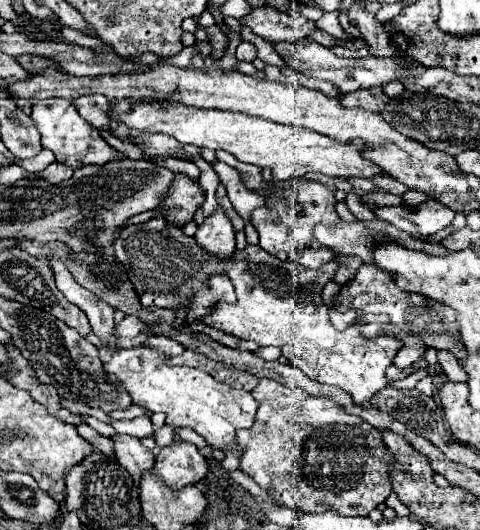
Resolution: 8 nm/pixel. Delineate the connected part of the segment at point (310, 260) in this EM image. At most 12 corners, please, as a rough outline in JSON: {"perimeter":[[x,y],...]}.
{"perimeter":[[319,182],[255,192],[259,246],[279,260],[321,268],[335,256],[313,236],[339,222]]}

